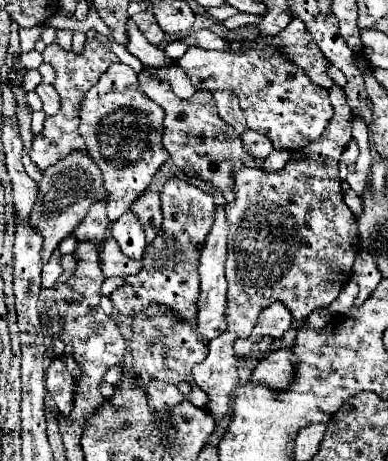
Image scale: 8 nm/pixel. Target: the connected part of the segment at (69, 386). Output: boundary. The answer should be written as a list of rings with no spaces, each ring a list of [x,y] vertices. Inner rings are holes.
[[[53,359],[51,365],[47,367],[47,375],[45,375],[45,387],[51,393],[57,409],[61,411],[63,417],[69,417],[69,413],[73,411],[73,377],[67,371],[67,367],[63,365],[61,359]]]

